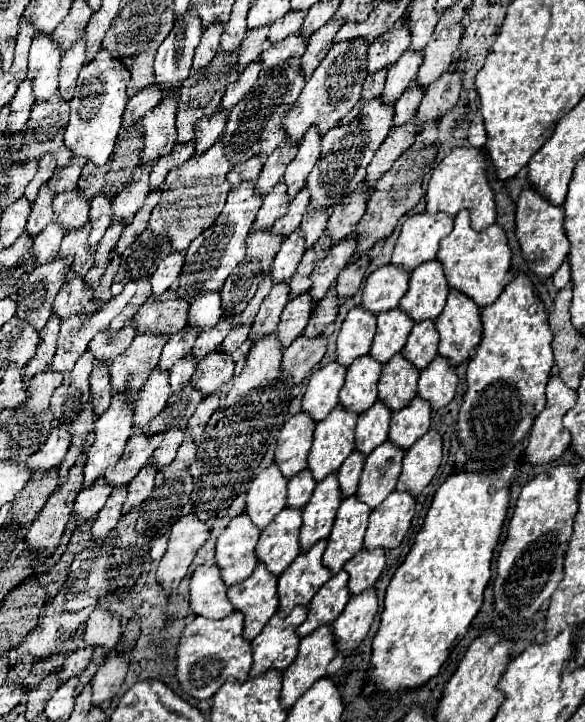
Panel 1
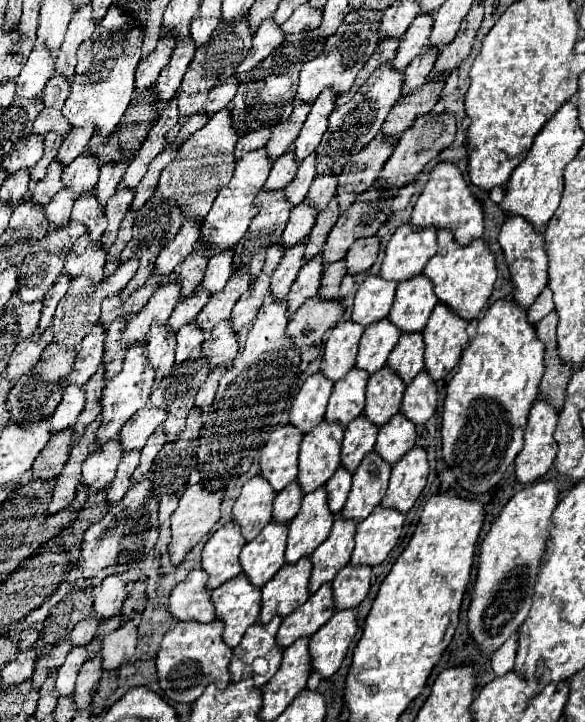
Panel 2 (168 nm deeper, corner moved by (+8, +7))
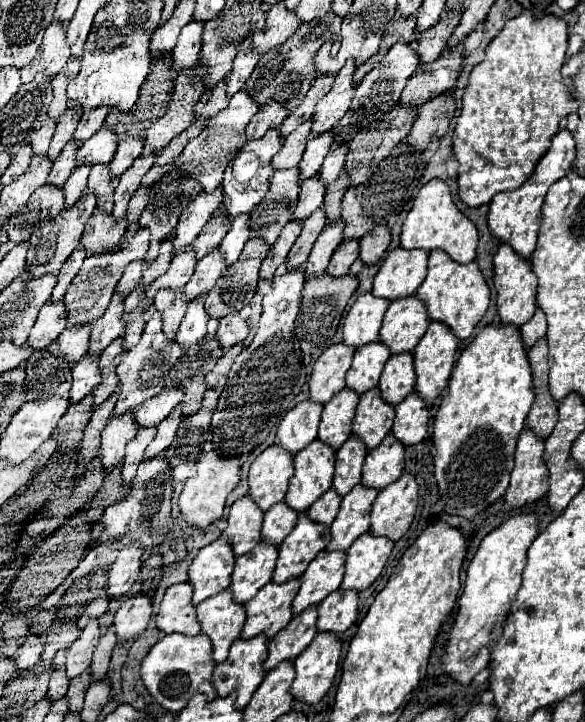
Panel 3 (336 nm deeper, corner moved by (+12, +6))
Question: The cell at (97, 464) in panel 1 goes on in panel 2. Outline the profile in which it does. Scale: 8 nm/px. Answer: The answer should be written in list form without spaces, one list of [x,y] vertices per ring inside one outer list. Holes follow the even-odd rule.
[[[132,345],[132,349],[128,349],[126,353],[126,359],[124,359],[124,367],[122,371],[106,383],[104,387],[104,393],[102,393],[102,399],[100,399],[100,407],[102,407],[102,425],[98,427],[96,431],[96,445],[94,449],[98,449],[100,445],[116,439],[120,427],[142,407],[146,407],[148,403],[148,397],[154,389],[154,373],[152,369],[148,369],[146,365],[146,351],[140,347],[140,345]]]

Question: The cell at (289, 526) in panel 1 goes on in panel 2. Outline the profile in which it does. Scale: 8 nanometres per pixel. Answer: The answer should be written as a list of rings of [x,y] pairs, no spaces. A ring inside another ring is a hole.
[[[270,521],[256,539],[244,545],[240,553],[240,563],[244,573],[254,585],[262,587],[286,563],[284,559],[286,539],[288,539],[288,523]]]

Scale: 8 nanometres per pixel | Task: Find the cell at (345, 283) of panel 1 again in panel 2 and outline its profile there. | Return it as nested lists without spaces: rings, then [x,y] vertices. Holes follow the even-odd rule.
[[[368,237],[368,239],[356,241],[348,249],[348,253],[344,257],[344,261],[346,261],[346,273],[348,275],[356,275],[356,273],[362,273],[362,271],[370,269],[372,263],[376,261],[378,249],[380,249],[378,237]]]

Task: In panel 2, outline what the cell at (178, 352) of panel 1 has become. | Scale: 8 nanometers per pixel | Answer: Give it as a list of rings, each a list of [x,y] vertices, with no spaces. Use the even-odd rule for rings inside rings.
[[[198,287],[188,299],[184,299],[176,305],[176,309],[172,311],[172,315],[168,319],[168,329],[178,331],[180,327],[192,323],[196,319],[196,315],[202,311],[202,307],[208,303],[208,299],[210,299],[210,293],[206,289]]]

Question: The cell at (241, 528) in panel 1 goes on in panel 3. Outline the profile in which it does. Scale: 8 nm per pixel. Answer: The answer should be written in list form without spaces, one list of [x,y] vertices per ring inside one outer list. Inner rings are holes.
[[[218,538],[198,552],[188,568],[188,582],[194,586],[194,606],[230,586],[234,560],[236,556],[232,554],[232,546],[228,546],[226,538]]]

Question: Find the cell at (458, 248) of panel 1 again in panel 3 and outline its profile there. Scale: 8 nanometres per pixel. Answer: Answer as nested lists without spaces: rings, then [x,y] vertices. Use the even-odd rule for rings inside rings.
[[[432,250],[428,258],[428,276],[418,288],[416,296],[426,304],[428,318],[434,322],[446,324],[458,340],[466,340],[476,324],[488,310],[490,304],[490,288],[478,268],[476,262],[470,264],[456,264],[448,258],[448,254],[440,250]]]

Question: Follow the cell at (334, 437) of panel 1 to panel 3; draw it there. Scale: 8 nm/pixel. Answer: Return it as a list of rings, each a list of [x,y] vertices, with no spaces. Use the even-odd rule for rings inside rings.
[[[314,440],[298,452],[294,456],[294,476],[290,478],[284,502],[300,514],[306,512],[326,490],[330,490],[334,460],[336,452],[320,440]]]

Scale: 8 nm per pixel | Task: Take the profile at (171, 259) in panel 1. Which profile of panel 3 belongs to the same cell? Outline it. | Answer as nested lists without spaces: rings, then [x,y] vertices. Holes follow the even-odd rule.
[[[218,186],[214,192],[202,192],[198,194],[180,214],[176,236],[174,236],[174,248],[180,250],[182,246],[192,244],[208,218],[216,212],[216,208],[222,202],[222,186]]]

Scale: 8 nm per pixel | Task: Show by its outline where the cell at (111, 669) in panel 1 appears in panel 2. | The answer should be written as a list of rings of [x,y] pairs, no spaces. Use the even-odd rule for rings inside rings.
[[[126,621],[102,641],[102,671],[110,673],[130,661],[136,647],[136,621]]]

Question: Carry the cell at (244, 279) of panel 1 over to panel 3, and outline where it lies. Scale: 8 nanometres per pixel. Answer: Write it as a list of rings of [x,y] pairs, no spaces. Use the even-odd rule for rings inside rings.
[[[300,168],[276,170],[270,180],[266,198],[252,212],[252,232],[260,234],[270,246],[280,236],[282,228],[292,220],[300,192]]]

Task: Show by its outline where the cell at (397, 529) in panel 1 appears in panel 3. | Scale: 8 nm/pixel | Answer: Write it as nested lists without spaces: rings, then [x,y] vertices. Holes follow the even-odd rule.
[[[362,534],[346,550],[346,574],[342,580],[342,590],[366,590],[384,570],[384,564],[394,548],[394,542],[384,536]]]

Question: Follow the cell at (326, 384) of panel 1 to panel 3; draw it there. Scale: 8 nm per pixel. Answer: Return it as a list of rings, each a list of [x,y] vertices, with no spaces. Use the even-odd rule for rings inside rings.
[[[310,400],[292,408],[278,426],[276,444],[288,450],[290,454],[298,454],[300,450],[304,450],[310,442],[316,440],[320,414],[322,414],[322,404]]]

